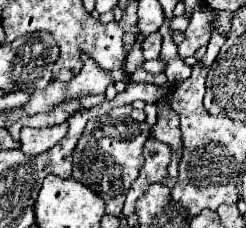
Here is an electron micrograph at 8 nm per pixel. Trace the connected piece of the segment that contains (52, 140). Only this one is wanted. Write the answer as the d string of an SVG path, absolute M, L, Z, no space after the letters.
M67 122L51 128L23 128L21 130L21 150L25 154L41 154L49 148L53 148L65 134L67 134Z

